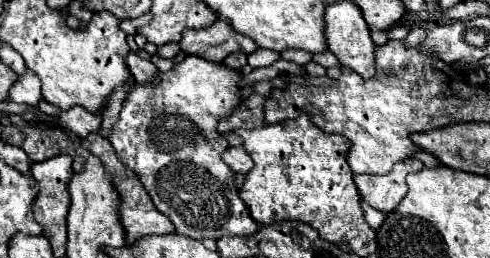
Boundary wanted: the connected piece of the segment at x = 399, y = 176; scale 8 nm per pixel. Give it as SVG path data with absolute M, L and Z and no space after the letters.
M408 157L392 167L388 175L354 175L354 183L360 195L378 211L394 211L400 199L406 195L406 175L420 171L422 161Z

